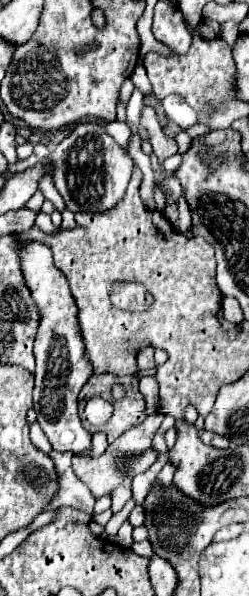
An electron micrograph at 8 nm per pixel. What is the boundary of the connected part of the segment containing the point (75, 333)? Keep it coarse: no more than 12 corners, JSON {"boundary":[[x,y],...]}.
{"boundary":[[19,243],[41,313],[33,409],[55,451],[91,451],[77,395],[93,367],[69,281]]}

